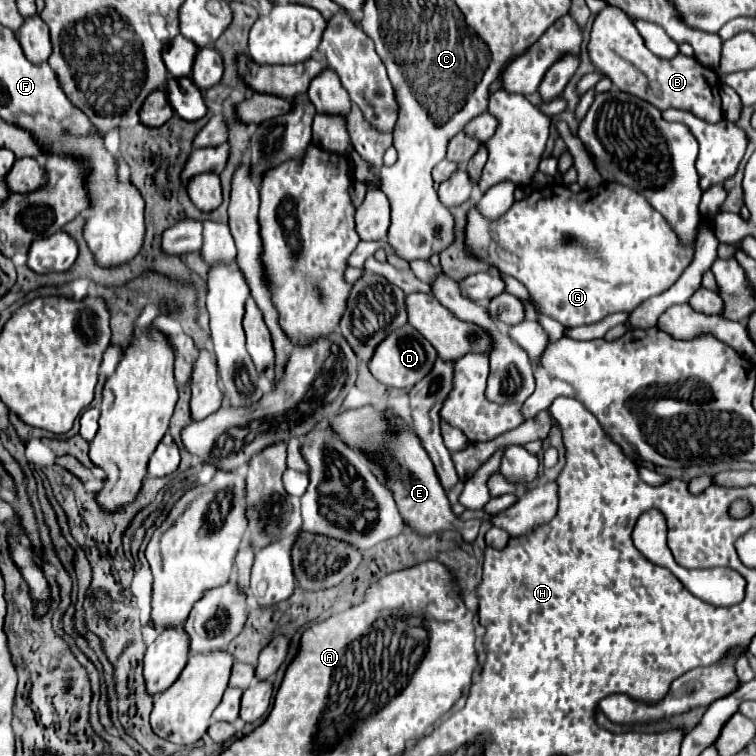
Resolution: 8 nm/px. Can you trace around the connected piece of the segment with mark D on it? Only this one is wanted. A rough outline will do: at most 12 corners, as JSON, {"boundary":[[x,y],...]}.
{"boundary":[[406,323],[368,367],[380,383],[412,389],[438,353]]}

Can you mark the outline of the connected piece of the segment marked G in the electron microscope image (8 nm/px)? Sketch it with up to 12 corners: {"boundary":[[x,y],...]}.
{"boundary":[[634,189],[468,213],[476,257],[564,327],[634,311],[690,263]]}

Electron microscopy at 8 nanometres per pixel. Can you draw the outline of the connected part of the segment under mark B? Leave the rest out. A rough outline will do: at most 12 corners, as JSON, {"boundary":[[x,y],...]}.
{"boundary":[[614,5],[588,55],[620,91],[710,123],[716,73],[682,53],[660,59]]}

